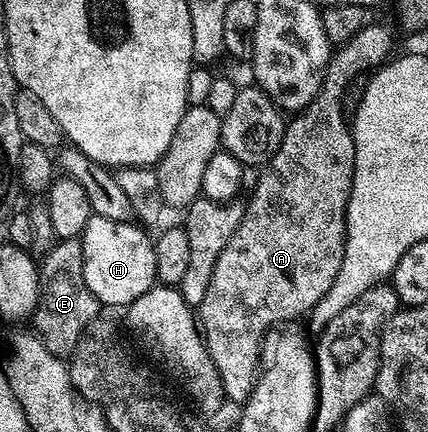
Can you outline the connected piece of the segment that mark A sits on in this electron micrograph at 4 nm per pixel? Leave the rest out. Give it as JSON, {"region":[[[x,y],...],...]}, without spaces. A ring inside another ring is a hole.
{"region":[[[371,20],[368,21],[365,28],[361,28],[361,32],[357,32],[357,36],[353,36],[353,40],[349,40],[344,46],[338,47],[332,53],[331,59],[327,62],[327,69],[323,71],[323,83],[317,92],[317,96],[313,96],[313,100],[309,100],[309,104],[305,109],[298,111],[288,121],[287,131],[281,140],[281,148],[277,148],[273,160],[262,167],[260,174],[263,175],[256,180],[255,191],[252,192],[251,199],[246,199],[241,224],[237,224],[237,232],[233,232],[229,244],[225,244],[224,251],[217,258],[217,268],[213,270],[213,280],[209,282],[209,292],[205,294],[205,300],[202,305],[197,308],[197,318],[201,323],[203,340],[207,343],[207,351],[219,373],[224,395],[230,401],[232,398],[236,404],[246,402],[247,397],[253,392],[255,379],[261,369],[263,345],[269,331],[280,324],[290,323],[287,322],[290,318],[299,318],[302,314],[303,317],[310,315],[311,310],[321,300],[321,296],[325,296],[325,292],[329,292],[329,288],[333,288],[333,280],[337,280],[337,272],[341,272],[341,260],[345,256],[345,240],[347,239],[347,205],[349,204],[353,172],[355,171],[355,136],[352,127],[349,125],[348,115],[343,108],[343,93],[346,85],[349,84],[349,80],[353,80],[353,76],[357,76],[358,73],[374,72],[384,65],[392,57],[391,49],[394,46],[394,32],[385,23]]]}

